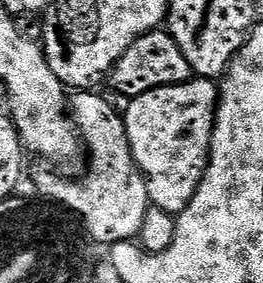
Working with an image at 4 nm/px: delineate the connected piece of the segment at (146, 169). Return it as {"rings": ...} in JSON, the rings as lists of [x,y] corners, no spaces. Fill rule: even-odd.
{"rings":[[[194,78],[186,84],[176,84],[175,86],[163,86],[151,90],[142,96],[132,97],[128,101],[129,109],[124,109],[125,129],[127,130],[127,142],[131,146],[131,154],[135,158],[138,170],[145,176],[145,185],[149,191],[149,202],[152,207],[159,210],[167,210],[174,214],[180,214],[186,206],[191,202],[191,198],[197,192],[198,186],[201,185],[201,179],[205,177],[205,170],[209,167],[209,147],[213,142],[213,121],[217,114],[217,106],[219,103],[219,88],[214,81],[204,78]]]}

